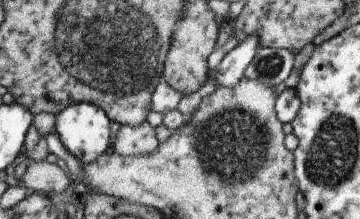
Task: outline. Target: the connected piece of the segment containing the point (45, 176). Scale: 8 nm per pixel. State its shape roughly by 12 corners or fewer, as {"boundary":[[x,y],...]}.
{"boundary":[[28,160],[22,185],[46,194],[70,181],[45,160]]}

